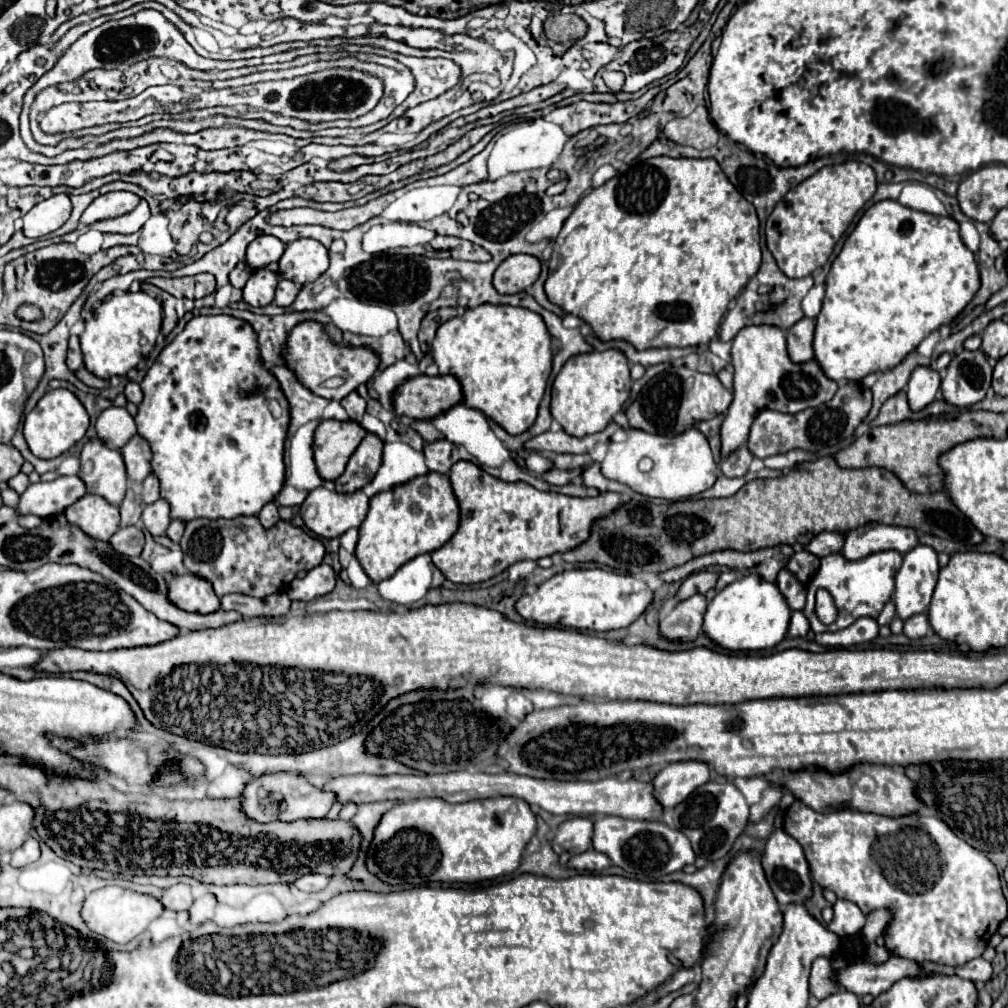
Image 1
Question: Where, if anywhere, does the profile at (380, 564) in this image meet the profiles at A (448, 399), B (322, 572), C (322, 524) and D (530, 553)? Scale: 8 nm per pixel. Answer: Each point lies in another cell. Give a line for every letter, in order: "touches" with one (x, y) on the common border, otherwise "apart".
A: apart
B: apart
C: touches (365, 515)
D: touches (459, 513)

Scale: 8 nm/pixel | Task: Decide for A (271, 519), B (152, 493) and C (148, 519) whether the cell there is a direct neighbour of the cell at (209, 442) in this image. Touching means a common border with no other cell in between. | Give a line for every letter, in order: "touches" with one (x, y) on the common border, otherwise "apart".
A: touches (264, 505)
B: touches (159, 483)
C: touches (169, 507)

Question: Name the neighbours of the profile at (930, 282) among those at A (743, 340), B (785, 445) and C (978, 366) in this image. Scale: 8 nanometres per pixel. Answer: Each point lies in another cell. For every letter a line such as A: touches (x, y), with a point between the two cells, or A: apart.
A: touches (824, 372)
B: touches (850, 380)
C: apart

